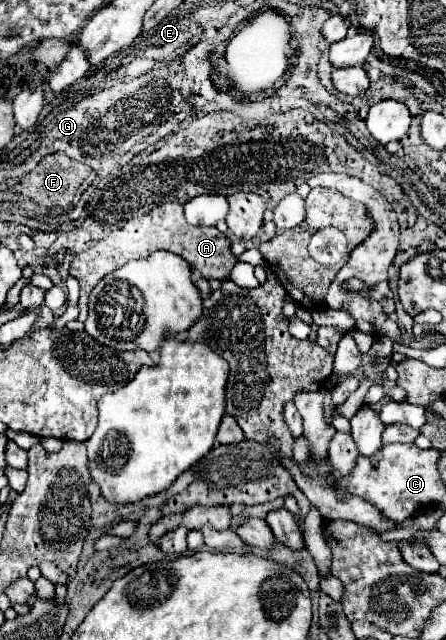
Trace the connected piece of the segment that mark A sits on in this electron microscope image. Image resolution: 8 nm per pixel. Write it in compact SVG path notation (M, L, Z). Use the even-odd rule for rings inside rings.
M176 202L156 206L148 214L128 220L124 228L112 230L108 234L108 238L98 242L94 248L74 256L74 260L70 264L70 274L80 282L80 300L78 300L80 316L78 316L78 320L80 322L86 320L86 316L88 316L88 294L102 276L118 270L120 266L124 266L130 260L148 258L150 252L156 252L156 250L168 250L168 252L182 256L206 280L226 280L230 276L232 266L238 262L236 256L232 256L232 252L230 252L228 238L216 226L210 226L210 228L190 226L184 218L182 206Z

